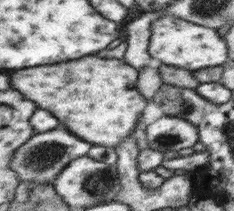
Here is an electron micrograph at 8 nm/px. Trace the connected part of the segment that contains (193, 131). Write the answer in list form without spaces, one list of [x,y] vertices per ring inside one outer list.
[[[163,116],[146,128],[147,148],[158,150],[159,152],[169,153],[169,150],[179,153],[190,152],[191,147],[200,142],[199,129],[195,124],[183,118]]]

